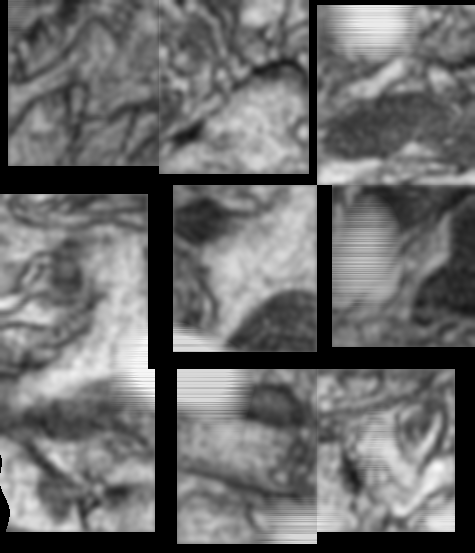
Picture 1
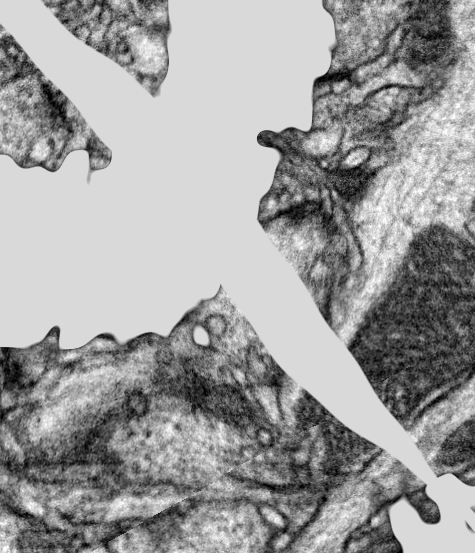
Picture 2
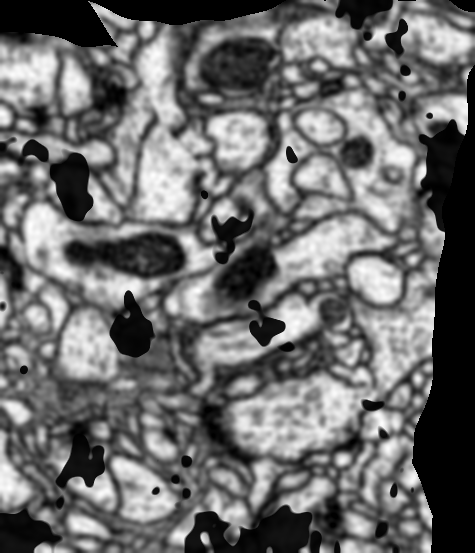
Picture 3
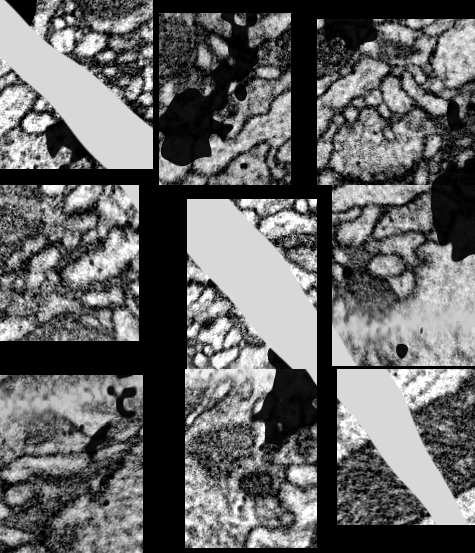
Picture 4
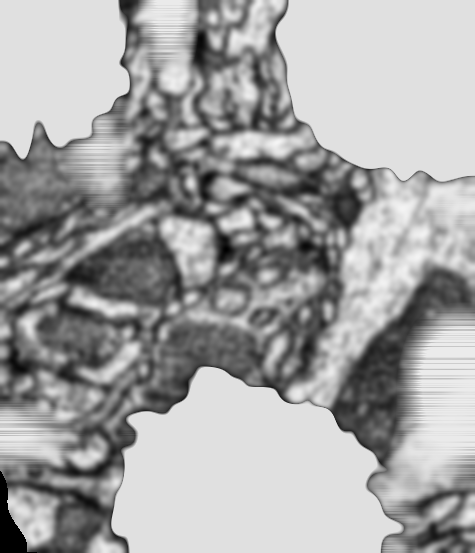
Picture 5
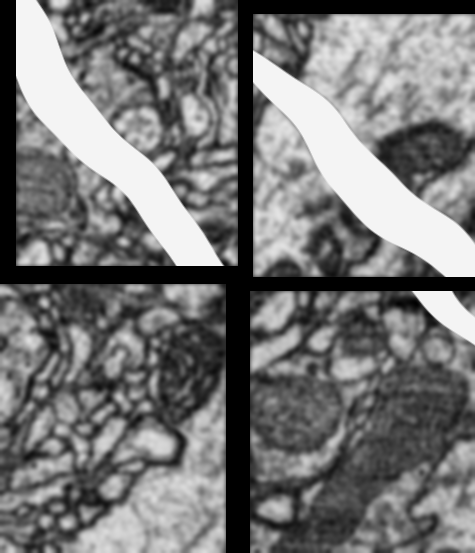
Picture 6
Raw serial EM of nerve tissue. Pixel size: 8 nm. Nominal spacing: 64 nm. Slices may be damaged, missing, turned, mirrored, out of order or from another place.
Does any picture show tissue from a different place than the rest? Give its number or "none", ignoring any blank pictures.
3

